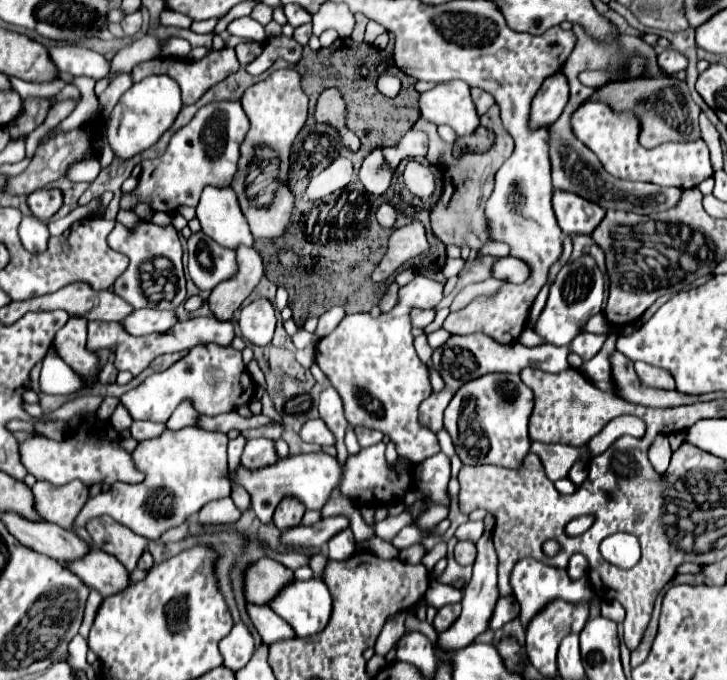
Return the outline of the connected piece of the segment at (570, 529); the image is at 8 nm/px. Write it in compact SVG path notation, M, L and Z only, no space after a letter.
M592 515L576 518L566 525L565 533L569 536L581 535L593 524L593 521Z

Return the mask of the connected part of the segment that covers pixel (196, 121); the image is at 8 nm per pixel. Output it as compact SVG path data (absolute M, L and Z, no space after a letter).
M217 101L201 107L189 125L179 129L167 151L153 161L143 161L139 183L133 193L121 197L121 209L135 209L139 203L147 203L153 211L175 215L181 205L197 207L203 187L229 187L237 171L239 145L249 131L249 119L239 101Z

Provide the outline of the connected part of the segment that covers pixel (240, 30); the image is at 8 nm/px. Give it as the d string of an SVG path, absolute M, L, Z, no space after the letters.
M251 17L235 19L227 29L229 29L231 35L243 37L243 39L251 39L251 41L259 41L259 43L265 41L265 29L263 29L263 25L257 23L257 21L253 21Z

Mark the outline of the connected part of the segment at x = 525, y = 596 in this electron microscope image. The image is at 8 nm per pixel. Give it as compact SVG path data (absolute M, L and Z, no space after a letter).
M521 559L517 563L517 567L513 567L513 573L511 573L511 587L513 587L513 597L519 601L521 605L521 623L523 627L527 627L527 623L553 599L565 599L565 601L571 601L571 603L579 603L579 601L587 601L593 597L593 591L591 591L591 581L587 579L587 575L583 575L581 579L573 581L565 569L559 569L559 567L551 567L551 565L545 565L537 559Z

